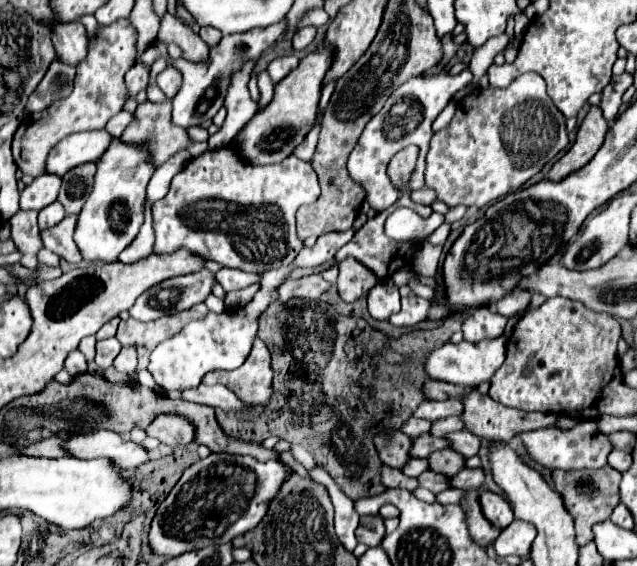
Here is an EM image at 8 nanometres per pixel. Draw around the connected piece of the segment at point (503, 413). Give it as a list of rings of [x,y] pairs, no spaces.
[[[478,390],[466,398],[466,428],[480,438],[510,442],[516,434],[552,426],[556,418],[556,414],[522,412],[502,406]]]

